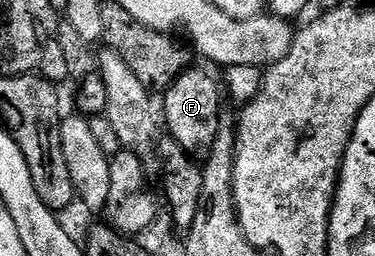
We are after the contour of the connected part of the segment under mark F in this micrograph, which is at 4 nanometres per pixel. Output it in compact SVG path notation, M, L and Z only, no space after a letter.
M189 67L187 72L180 75L163 93L164 101L162 100L163 127L167 135L172 136L174 142L178 142L178 146L185 148L193 158L199 157L199 152L201 154L211 152L214 138L218 138L222 115L222 109L220 109L222 88L217 77L215 80L210 73L203 72L202 69L196 67Z

